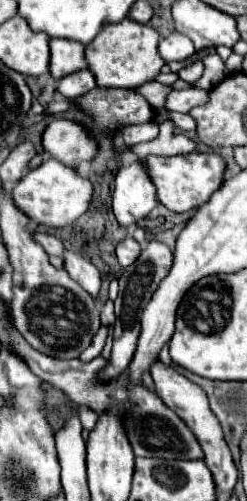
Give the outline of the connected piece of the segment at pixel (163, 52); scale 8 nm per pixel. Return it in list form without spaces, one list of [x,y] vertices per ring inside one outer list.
[[[176,30],[170,32],[166,38],[160,40],[158,50],[160,50],[160,56],[162,56],[166,62],[186,60],[186,58],[190,58],[190,56],[196,52],[192,40],[190,40],[188,36],[184,36],[184,34],[176,32]]]

